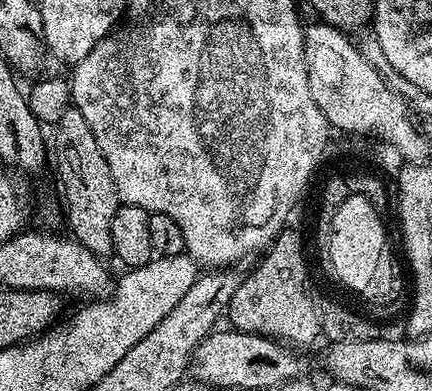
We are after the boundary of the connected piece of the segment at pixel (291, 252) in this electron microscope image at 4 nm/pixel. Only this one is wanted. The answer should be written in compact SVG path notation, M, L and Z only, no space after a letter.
M286 227L264 250L261 259L250 273L242 276L239 291L231 295L227 310L228 324L239 333L257 333L261 337L282 339L287 343L320 338L322 306L317 305L317 297L313 294L304 239L292 227Z

